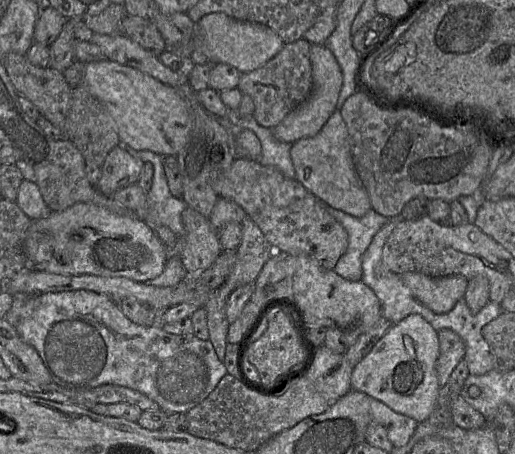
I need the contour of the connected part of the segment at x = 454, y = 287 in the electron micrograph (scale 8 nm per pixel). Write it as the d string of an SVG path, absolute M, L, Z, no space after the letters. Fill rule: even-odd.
M418 272L400 274L414 297L436 314L451 311L464 297L469 280L460 275L430 277Z

